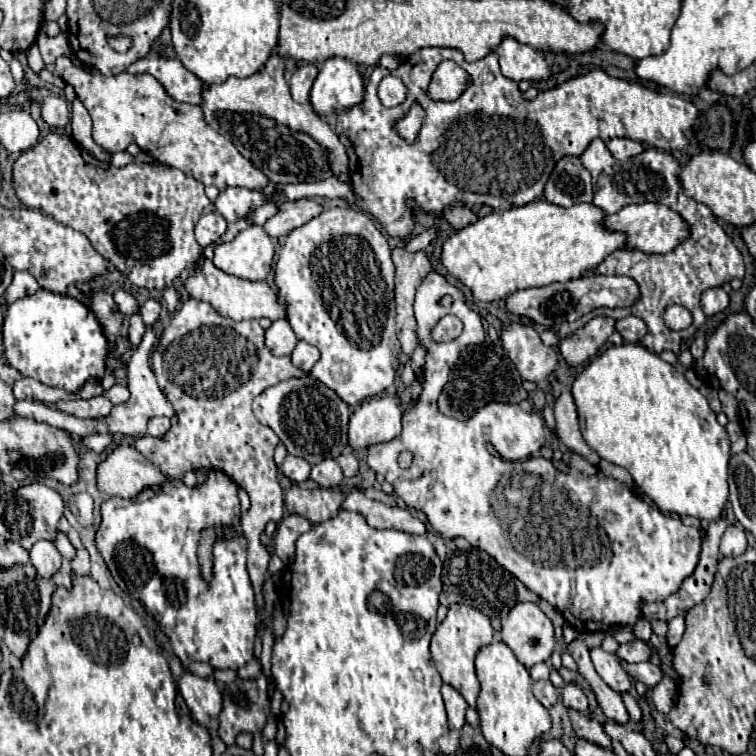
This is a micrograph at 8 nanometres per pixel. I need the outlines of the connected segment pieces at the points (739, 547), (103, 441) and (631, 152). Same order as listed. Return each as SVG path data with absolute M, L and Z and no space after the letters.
M729 526L721 538L721 556L739 556L747 550L747 536L741 526Z
M91 434L83 438L83 444L95 452L107 452L107 448L111 446L111 436L109 434Z
M613 138L607 148L617 160L629 160L643 152L643 144L637 140L629 140L629 138Z

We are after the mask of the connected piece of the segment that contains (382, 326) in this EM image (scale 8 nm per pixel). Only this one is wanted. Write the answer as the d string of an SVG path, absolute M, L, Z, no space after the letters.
M329 208L319 216L295 228L279 252L275 264L275 284L279 298L289 304L287 320L297 338L313 344L321 352L321 360L309 372L315 380L337 392L349 404L373 398L393 386L399 368L399 342L395 334L395 296L393 296L395 266L387 238L377 230L373 218L353 208Z

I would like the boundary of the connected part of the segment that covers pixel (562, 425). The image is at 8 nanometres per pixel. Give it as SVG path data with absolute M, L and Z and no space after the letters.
M563 392L557 402L555 402L555 420L557 420L557 436L559 440L575 454L583 456L589 464L599 464L599 454L595 450L591 450L581 434L581 426L579 426L579 414L577 414L577 406L575 400L569 392Z

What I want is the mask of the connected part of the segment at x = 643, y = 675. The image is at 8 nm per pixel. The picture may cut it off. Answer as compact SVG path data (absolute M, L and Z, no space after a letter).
M621 662L621 664L623 664L623 668L627 670L629 676L635 676L635 680L641 680L649 688L655 688L663 680L661 668L655 666L655 664L651 664L651 662L641 662L641 664Z

